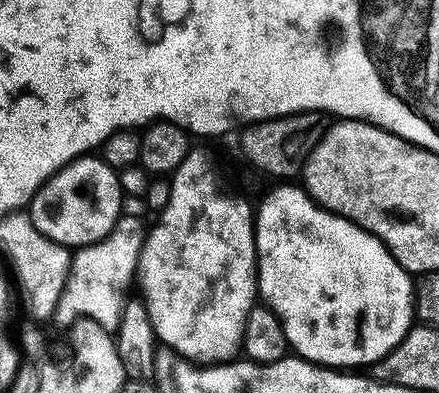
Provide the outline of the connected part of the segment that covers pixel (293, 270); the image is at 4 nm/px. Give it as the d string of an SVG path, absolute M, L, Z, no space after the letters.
M283 182L280 188L275 188L271 193L268 194L267 197L264 198L260 204L257 204L257 211L254 213L255 218L255 259L257 261L257 292L261 297L262 303L266 305L266 307L270 308L271 313L276 316L276 318L281 322L281 326L285 330L285 338L287 339L287 347L290 349L294 355L301 357L302 360L307 360L310 364L322 364L325 368L330 368L332 370L355 370L351 368L359 368L362 364L371 364L371 366L378 365L379 361L383 359L383 357L388 356L395 348L398 346L401 341L405 338L405 334L409 331L410 328L413 327L413 305L415 303L415 294L413 291L413 276L412 273L406 272L406 270L401 267L397 263L397 261L393 258L393 254L387 247L381 243L380 240L376 236L374 236L371 232L366 232L364 228L359 228L356 226L352 220L347 220L343 216L338 216L337 214L333 214L332 212L327 211L327 209L321 207L320 204L316 204L314 200L311 199L310 196L307 195L306 191L302 187L296 186L294 188L294 183L291 182Z

